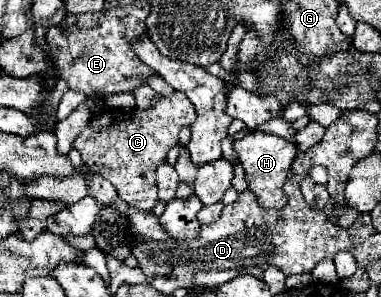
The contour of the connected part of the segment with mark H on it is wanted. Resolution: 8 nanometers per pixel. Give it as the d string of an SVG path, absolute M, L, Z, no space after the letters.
M251 132L245 138L237 140L233 144L239 162L245 168L245 178L249 184L249 190L257 196L259 206L265 208L281 208L285 206L287 198L283 194L283 184L289 176L289 168L293 158L297 156L297 146L295 142L289 142L285 138L279 138L275 134L267 134L267 132Z

